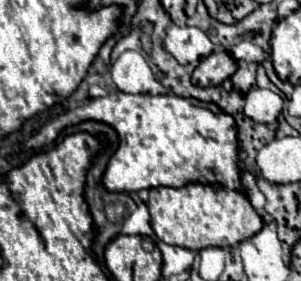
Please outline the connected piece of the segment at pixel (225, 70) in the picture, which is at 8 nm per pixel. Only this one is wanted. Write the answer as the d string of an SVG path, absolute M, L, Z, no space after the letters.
M217 50L209 54L209 58L203 58L199 62L191 82L195 86L219 86L221 82L231 78L235 70L237 70L235 60L225 50Z

